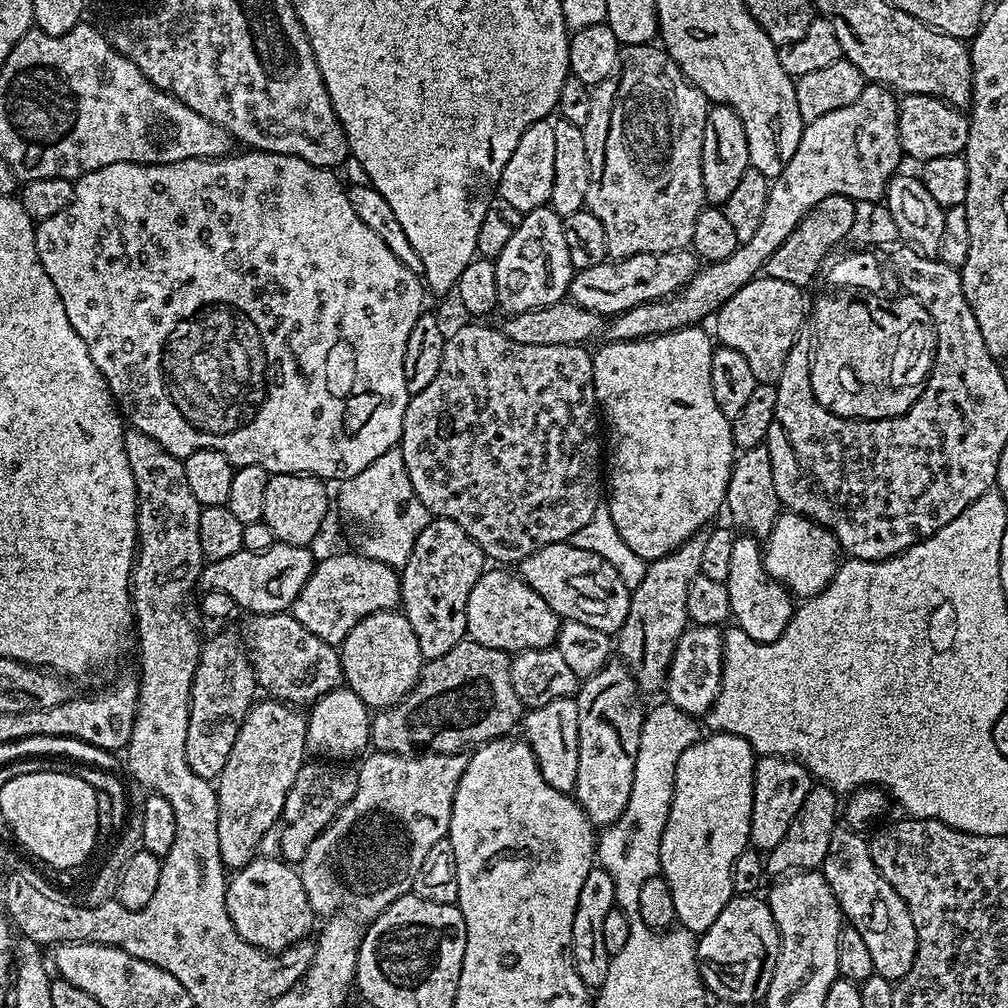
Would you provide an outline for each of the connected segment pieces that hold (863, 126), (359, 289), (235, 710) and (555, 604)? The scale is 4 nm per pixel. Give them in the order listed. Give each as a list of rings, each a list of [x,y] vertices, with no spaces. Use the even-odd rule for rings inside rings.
[[[871,82],[865,83],[862,94],[858,94],[858,98],[854,98],[854,102],[850,102],[850,106],[842,106],[842,110],[830,110],[830,114],[822,114],[822,118],[814,118],[814,122],[805,124],[804,133],[798,142],[798,150],[794,150],[794,158],[790,158],[790,162],[786,162],[786,166],[782,170],[780,176],[775,177],[771,181],[768,189],[768,205],[766,210],[762,213],[762,223],[758,226],[758,231],[754,233],[754,238],[750,238],[750,242],[741,244],[739,248],[734,250],[734,254],[730,254],[730,258],[722,258],[722,262],[714,262],[713,264],[705,263],[694,275],[690,278],[690,282],[684,285],[679,292],[674,295],[666,297],[664,300],[651,300],[645,304],[634,306],[630,310],[620,312],[617,316],[611,317],[606,324],[606,336],[609,341],[615,342],[617,340],[645,340],[647,336],[661,336],[667,332],[673,332],[679,328],[690,328],[699,325],[700,320],[711,317],[713,314],[719,312],[720,307],[726,303],[734,294],[738,294],[738,290],[742,290],[742,286],[746,286],[750,281],[755,280],[757,276],[761,275],[764,270],[764,264],[770,258],[770,254],[774,254],[774,250],[778,250],[778,246],[782,246],[782,242],[786,242],[786,238],[790,238],[790,234],[794,230],[794,226],[798,226],[798,222],[802,222],[802,218],[814,206],[818,206],[818,202],[822,202],[822,198],[830,198],[831,196],[845,196],[857,202],[863,200],[872,200],[868,202],[876,202],[876,200],[885,195],[888,190],[888,184],[892,181],[893,176],[897,175],[898,169],[896,168],[902,161],[902,153],[900,150],[900,139],[898,138],[898,110],[900,109],[898,103],[898,96],[893,89],[885,88],[883,84],[874,84]]]
[[[244,150],[241,156],[229,154],[218,160],[183,160],[173,164],[131,164],[130,162],[118,162],[110,166],[102,166],[93,172],[87,172],[80,177],[72,186],[72,201],[66,206],[66,210],[58,210],[50,218],[39,221],[36,224],[36,249],[38,258],[50,274],[50,282],[54,282],[54,290],[58,290],[58,298],[62,298],[62,306],[66,306],[66,318],[70,318],[70,326],[78,330],[78,338],[86,342],[86,350],[90,350],[90,358],[94,358],[94,366],[104,376],[108,383],[108,391],[112,393],[113,400],[116,401],[121,413],[126,417],[127,423],[133,428],[142,430],[142,434],[150,434],[158,446],[162,446],[170,454],[178,457],[186,457],[194,454],[198,450],[214,450],[220,452],[234,466],[262,466],[269,474],[278,472],[295,472],[297,474],[307,474],[318,476],[325,482],[343,482],[351,476],[357,476],[374,458],[382,458],[386,450],[397,447],[400,437],[396,432],[402,434],[402,417],[400,412],[406,414],[406,406],[410,399],[410,393],[406,386],[406,374],[404,373],[404,355],[406,354],[406,341],[410,339],[410,330],[414,330],[414,322],[425,311],[424,292],[425,285],[417,273],[406,270],[398,258],[394,258],[394,253],[390,251],[390,246],[354,214],[354,206],[350,206],[348,188],[340,185],[340,180],[336,177],[337,173],[330,168],[319,168],[310,162],[306,162],[297,156],[287,156],[277,152],[262,152],[259,150]]]
[[[220,632],[209,640],[207,637],[192,679],[190,718],[186,726],[186,762],[190,762],[194,774],[210,781],[219,777],[226,758],[230,758],[230,750],[234,750],[234,738],[238,738],[238,730],[242,730],[242,722],[257,699],[256,692],[256,672],[243,643],[228,632]]]
[[[571,542],[542,546],[518,564],[518,575],[546,601],[546,606],[565,621],[585,623],[607,634],[619,633],[626,614],[630,614],[632,593],[622,582],[622,574],[606,558],[578,550]],[[520,568],[520,569],[519,569]]]

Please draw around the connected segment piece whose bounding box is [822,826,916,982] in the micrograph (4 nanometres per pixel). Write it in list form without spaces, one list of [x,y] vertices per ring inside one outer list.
[[[837,826],[830,839],[830,848],[826,852],[822,871],[834,898],[838,898],[838,906],[845,921],[852,924],[854,930],[858,930],[858,934],[862,934],[862,938],[866,941],[870,958],[874,962],[875,975],[893,982],[902,979],[910,970],[910,966],[914,966],[916,927],[910,918],[910,910],[904,899],[894,890],[894,886],[890,886],[890,882],[886,882],[886,878],[882,878],[878,866],[874,866],[874,858],[870,858],[868,840],[847,826]]]

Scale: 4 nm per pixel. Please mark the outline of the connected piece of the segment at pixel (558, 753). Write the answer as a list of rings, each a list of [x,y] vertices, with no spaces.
[[[573,697],[558,698],[554,702],[546,702],[546,706],[527,709],[522,716],[523,739],[528,741],[534,758],[538,762],[538,770],[550,786],[559,792],[571,793],[576,787],[578,778],[578,706]]]

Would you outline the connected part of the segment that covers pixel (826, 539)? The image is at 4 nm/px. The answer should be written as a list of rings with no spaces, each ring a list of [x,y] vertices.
[[[784,510],[774,522],[774,530],[770,530],[766,537],[762,559],[764,569],[772,575],[773,580],[783,584],[793,597],[807,598],[817,596],[828,587],[842,563],[842,549],[829,528],[823,528],[815,520],[807,520],[797,512]]]

